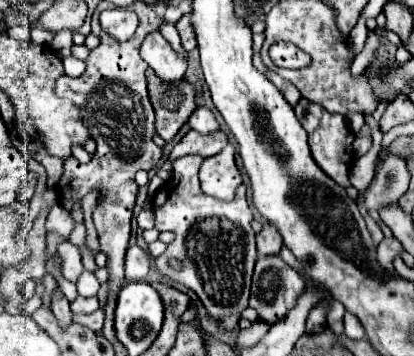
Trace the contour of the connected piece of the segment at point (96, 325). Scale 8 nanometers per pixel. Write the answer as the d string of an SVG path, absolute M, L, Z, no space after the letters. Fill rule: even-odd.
M98 309L98 311L90 313L90 315L74 315L74 321L90 327L92 331L100 331L102 329L102 323L104 323L104 311Z

